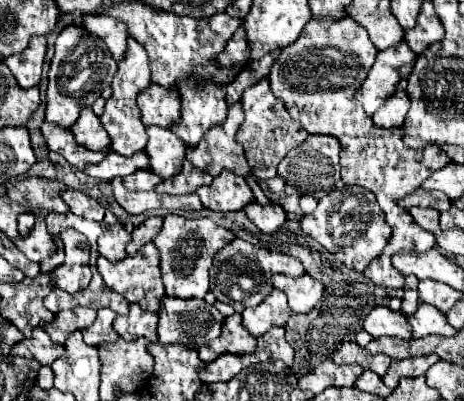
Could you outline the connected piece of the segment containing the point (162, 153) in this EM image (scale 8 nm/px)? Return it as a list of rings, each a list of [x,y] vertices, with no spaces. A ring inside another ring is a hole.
[[[149,127],[149,141],[145,153],[149,155],[149,169],[163,179],[181,173],[185,161],[185,145],[169,129]]]

